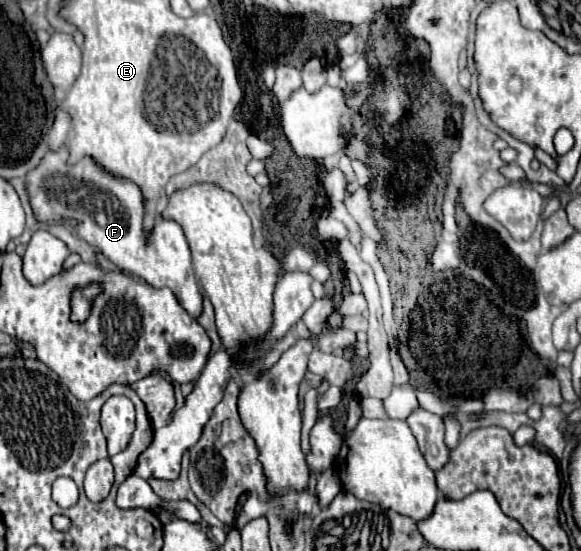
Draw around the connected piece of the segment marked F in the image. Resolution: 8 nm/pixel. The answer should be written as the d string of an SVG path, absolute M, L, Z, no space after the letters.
M64 142L58 150L46 152L36 170L32 170L28 178L24 178L24 184L38 222L70 226L70 220L74 220L76 224L70 228L80 240L100 250L120 270L144 278L154 288L168 286L182 308L192 318L198 318L198 314L202 312L202 296L194 278L186 236L180 224L162 218L162 214L156 216L156 222L146 236L146 206L140 186L128 182L128 178L116 178L116 174L100 170L100 166L92 162L92 158L82 158L80 162L68 166L68 142Z

